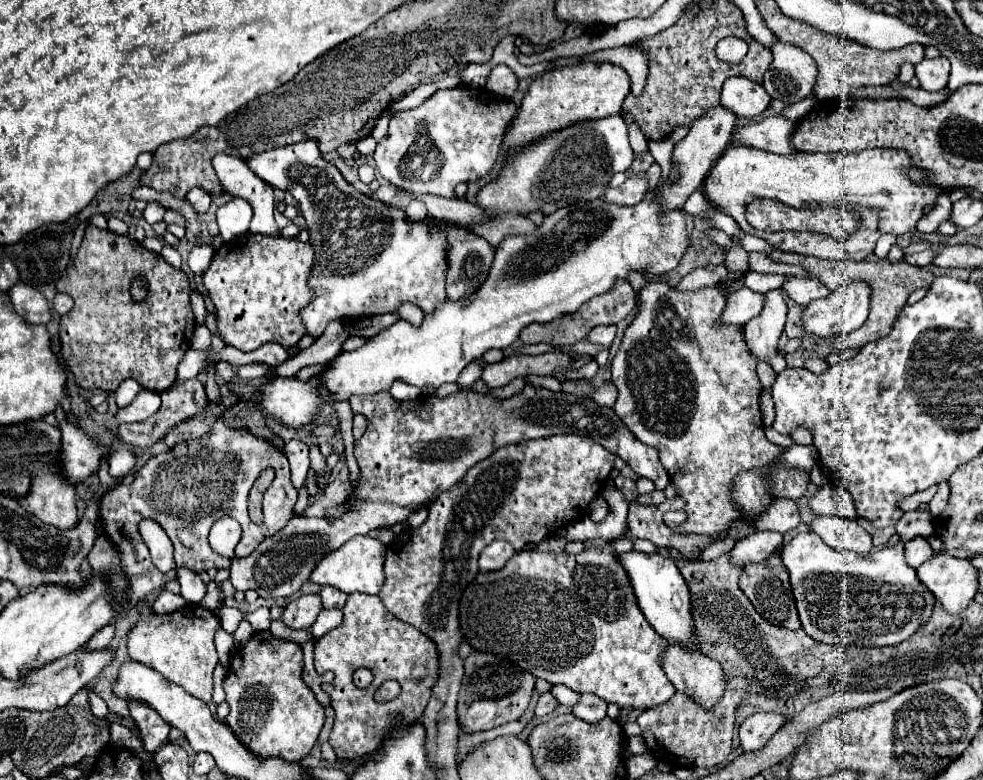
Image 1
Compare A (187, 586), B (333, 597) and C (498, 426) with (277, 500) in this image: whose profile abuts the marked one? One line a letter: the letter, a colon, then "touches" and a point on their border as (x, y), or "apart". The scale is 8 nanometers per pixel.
A: touches (189, 568)
B: apart
C: touches (265, 539)

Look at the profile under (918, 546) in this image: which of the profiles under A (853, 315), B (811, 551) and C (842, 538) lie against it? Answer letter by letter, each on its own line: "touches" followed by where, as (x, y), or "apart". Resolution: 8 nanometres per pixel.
A: apart
B: touches (903, 552)
C: apart

